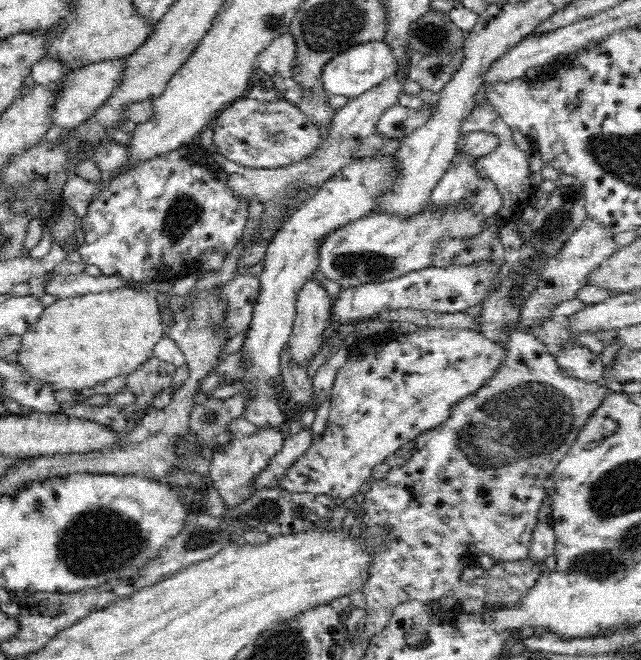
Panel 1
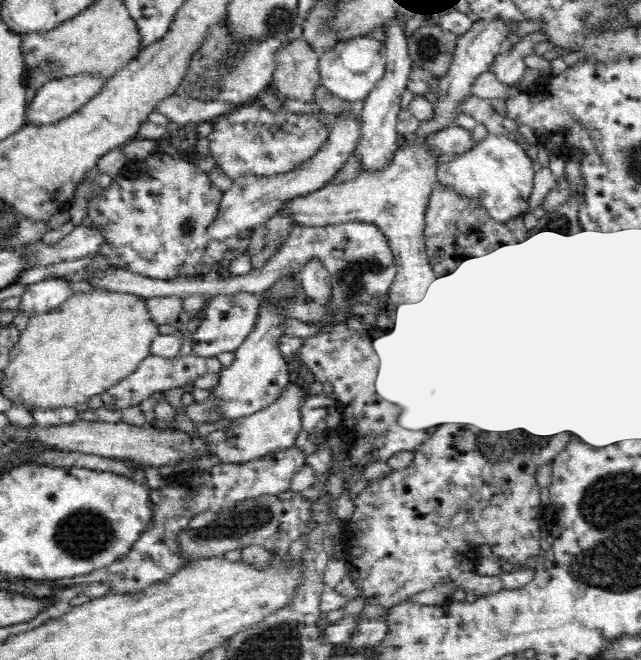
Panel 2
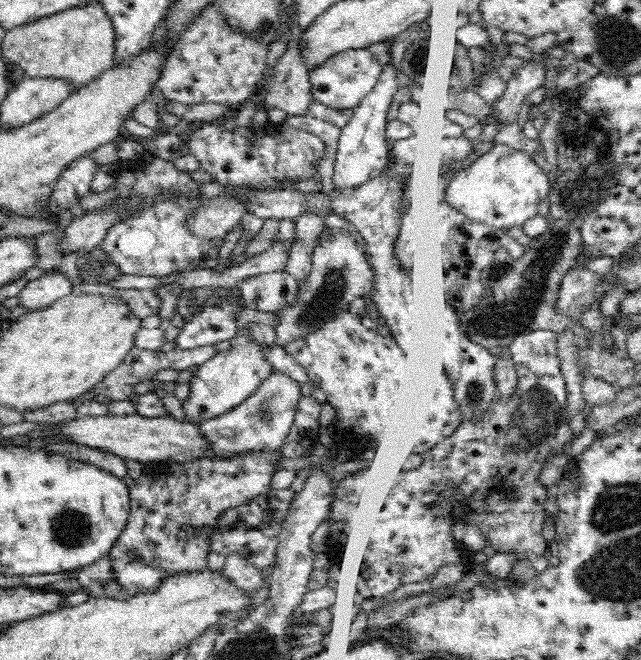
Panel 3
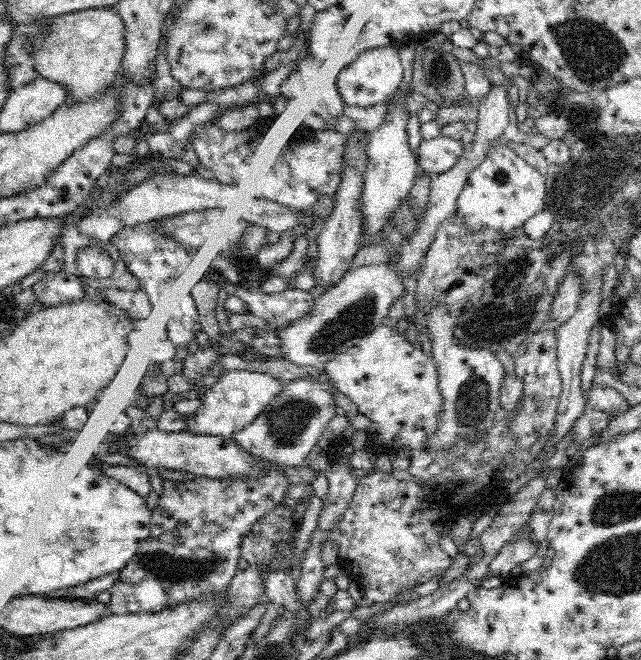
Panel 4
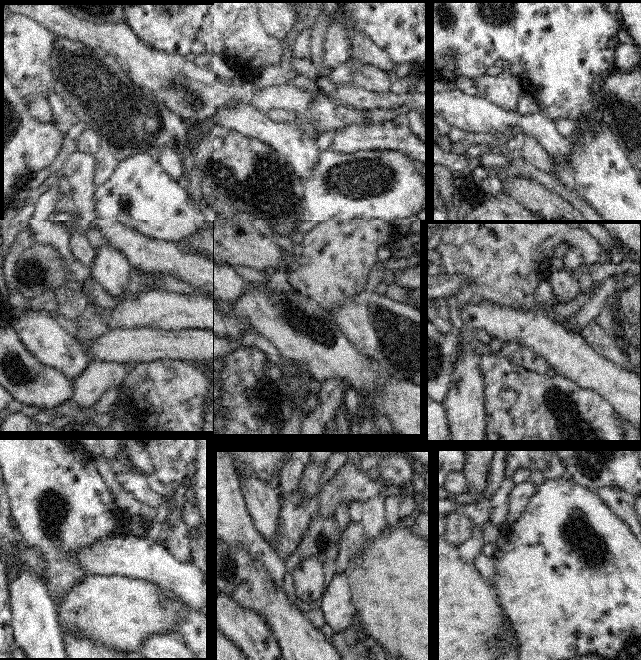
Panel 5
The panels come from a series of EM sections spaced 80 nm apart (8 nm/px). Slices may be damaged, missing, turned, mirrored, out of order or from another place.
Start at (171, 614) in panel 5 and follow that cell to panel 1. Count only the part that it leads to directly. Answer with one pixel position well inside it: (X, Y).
(105, 30)

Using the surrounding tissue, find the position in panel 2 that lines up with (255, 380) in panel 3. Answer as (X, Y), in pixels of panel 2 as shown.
(266, 388)

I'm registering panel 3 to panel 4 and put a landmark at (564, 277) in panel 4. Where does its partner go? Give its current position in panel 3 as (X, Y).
(556, 281)

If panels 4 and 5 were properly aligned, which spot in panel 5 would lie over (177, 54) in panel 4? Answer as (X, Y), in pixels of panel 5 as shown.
(81, 522)

